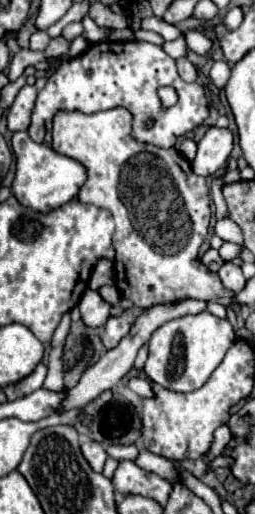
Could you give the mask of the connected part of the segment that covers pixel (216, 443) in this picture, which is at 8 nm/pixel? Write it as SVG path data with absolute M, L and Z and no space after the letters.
M227 426L217 428L217 432L215 432L215 440L213 440L211 450L209 450L209 454L207 454L205 458L209 458L209 460L217 458L217 456L221 454L221 450L227 446L227 442L229 442L229 440L231 440L231 432L229 432L229 428L227 428Z

